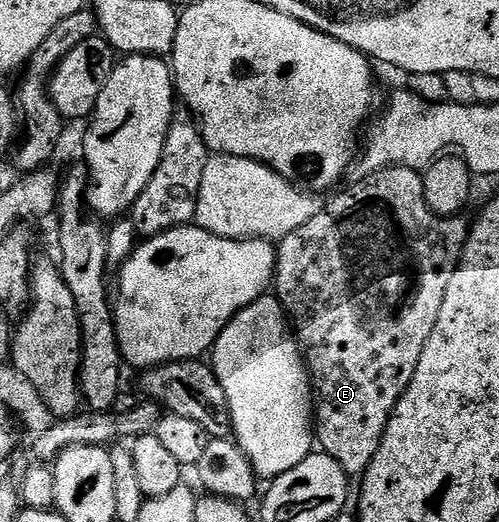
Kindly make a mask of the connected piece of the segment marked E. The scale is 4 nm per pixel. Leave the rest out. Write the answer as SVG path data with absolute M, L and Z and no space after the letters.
M383 168L380 172L364 175L362 179L360 184L355 184L344 192L336 191L330 197L332 200L328 204L326 201L320 207L319 213L309 218L309 222L305 222L305 226L293 230L293 234L278 241L273 281L274 295L287 311L294 339L298 340L299 347L303 349L303 360L307 364L307 373L311 375L314 439L322 451L337 458L337 462L341 462L341 466L351 478L362 477L367 471L369 462L373 462L373 456L381 446L393 410L405 394L409 382L413 382L413 374L417 374L417 362L421 362L425 342L429 342L429 334L433 334L437 326L437 314L441 314L441 302L445 302L445 294L449 294L449 282L453 282L453 274L457 270L459 259L463 256L463 247L467 245L469 235L468 221L463 221L462 215L438 216L429 206L429 202L425 202L423 177L416 169Z

